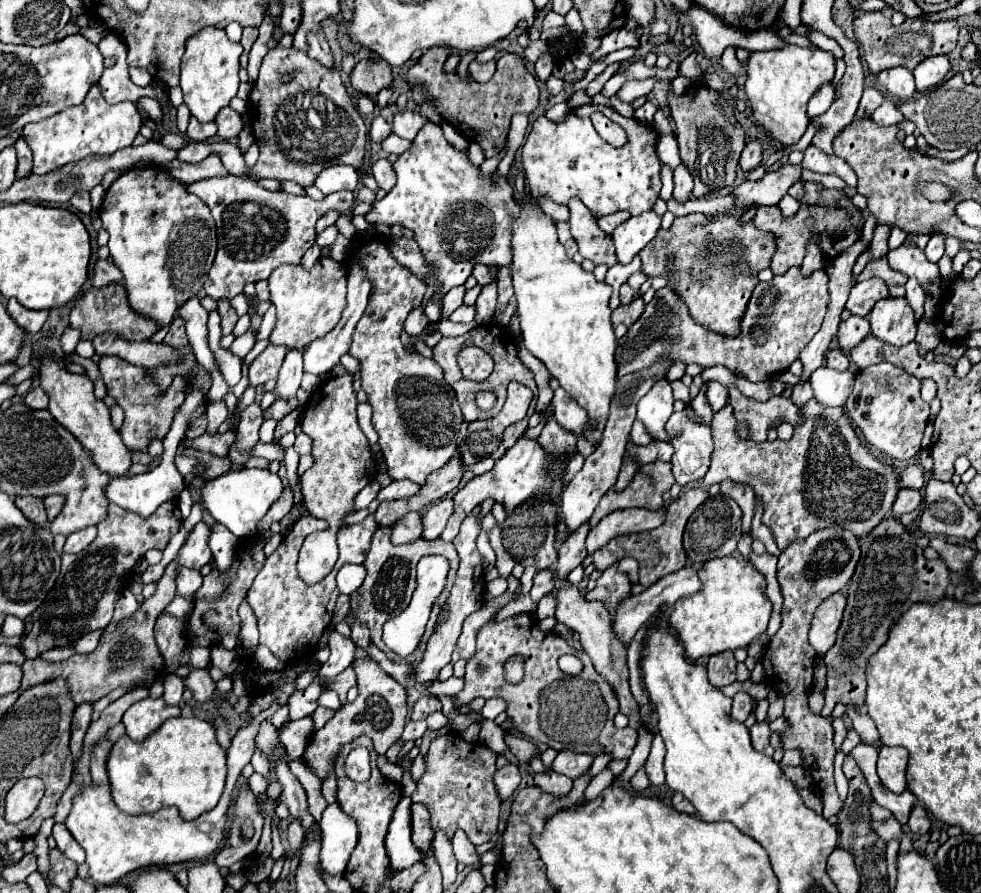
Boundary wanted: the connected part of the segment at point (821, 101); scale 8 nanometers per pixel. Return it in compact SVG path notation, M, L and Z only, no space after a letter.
M826 83L810 99L810 103L808 103L808 117L814 119L820 113L826 113L828 111L828 105L832 105L832 101L834 101L834 85Z

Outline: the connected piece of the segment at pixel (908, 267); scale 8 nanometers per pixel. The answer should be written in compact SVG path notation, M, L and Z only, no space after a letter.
M904 243L898 249L888 251L886 257L888 257L888 263L892 269L896 269L908 277L916 277L920 285L930 285L930 283L940 281L938 263L930 263L926 259L924 251L918 247Z

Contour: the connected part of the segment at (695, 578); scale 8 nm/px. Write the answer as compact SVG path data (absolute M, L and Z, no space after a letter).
M686 565L684 569L676 571L676 573L670 573L668 577L662 577L660 581L656 581L652 587L644 589L640 595L630 595L624 605L618 607L616 611L616 619L612 621L612 627L618 635L618 639L628 645L630 639L636 635L636 631L660 609L660 605L666 605L668 609L678 601L678 599L684 599L684 597L690 597L694 593L698 593L702 589L702 581L700 581L700 569L702 565Z

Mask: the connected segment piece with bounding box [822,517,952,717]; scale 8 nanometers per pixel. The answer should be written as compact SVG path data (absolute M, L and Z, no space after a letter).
M894 517L884 519L878 527L874 527L872 533L862 539L860 549L862 557L848 587L848 603L840 629L836 631L836 641L824 655L824 665L828 669L828 687L824 693L826 703L822 715L826 717L830 717L836 703L844 703L846 707L854 709L864 707L868 659L886 643L890 629L914 603L942 601L946 597L944 591L952 583L952 573L950 569L946 569L944 561L928 561L924 557L924 551L914 543L904 525Z

